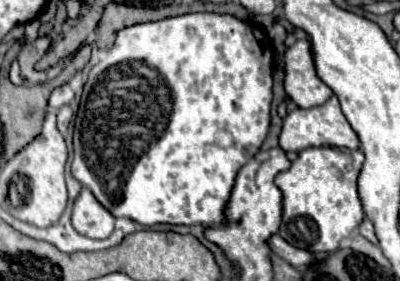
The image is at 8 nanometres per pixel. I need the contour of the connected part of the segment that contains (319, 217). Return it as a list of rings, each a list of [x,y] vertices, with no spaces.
[[[324,145],[300,151],[290,169],[276,175],[276,185],[282,191],[282,225],[278,235],[290,245],[310,253],[336,251],[340,241],[350,237],[364,219],[356,191],[356,179],[362,163],[362,151],[347,148]]]

